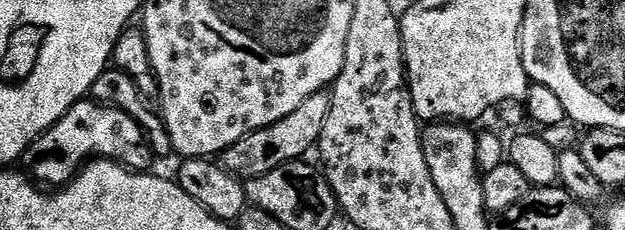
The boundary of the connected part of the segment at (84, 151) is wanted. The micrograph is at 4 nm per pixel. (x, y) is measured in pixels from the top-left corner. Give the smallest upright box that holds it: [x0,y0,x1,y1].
[24,96,156,188]

